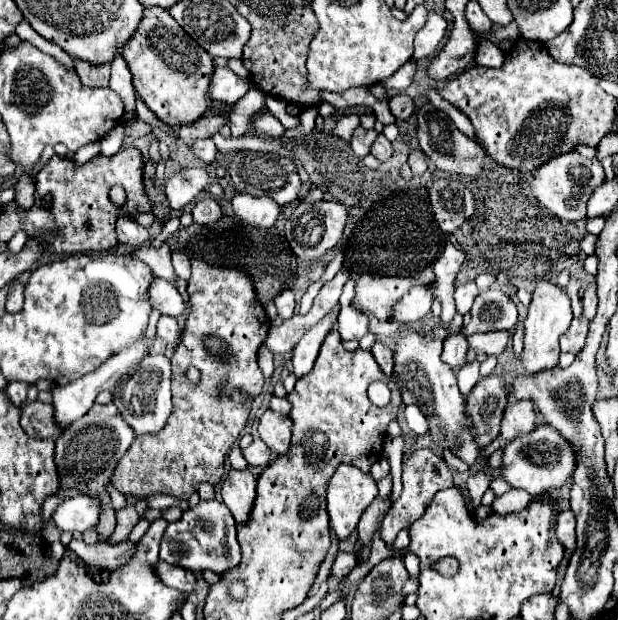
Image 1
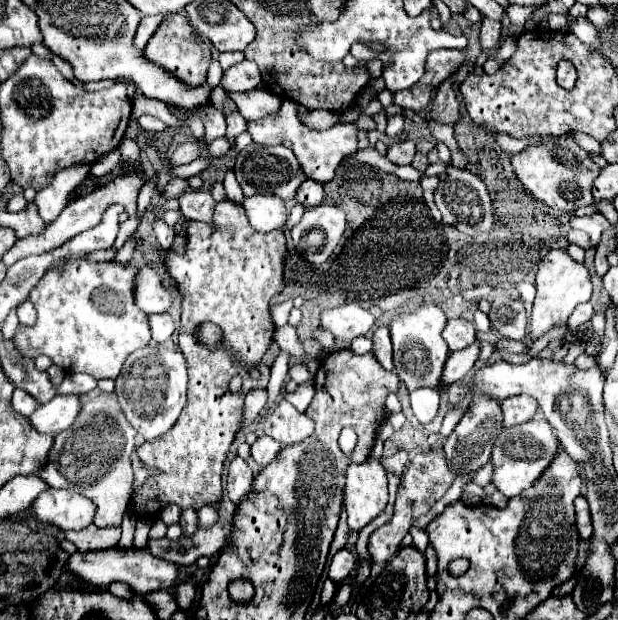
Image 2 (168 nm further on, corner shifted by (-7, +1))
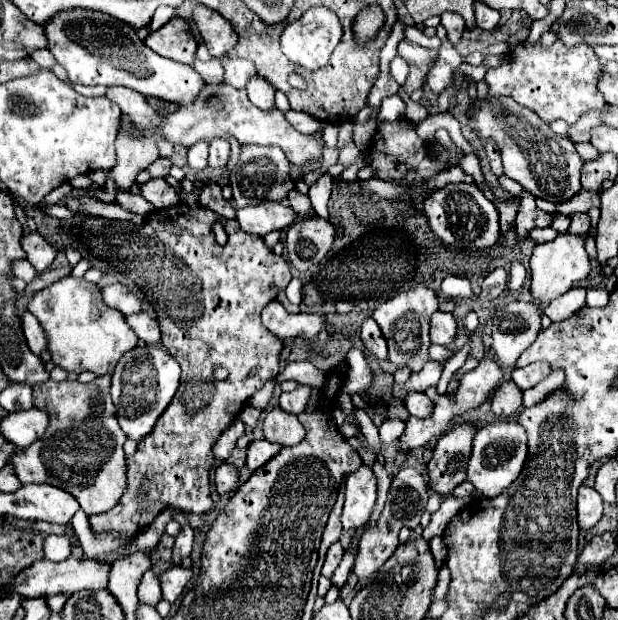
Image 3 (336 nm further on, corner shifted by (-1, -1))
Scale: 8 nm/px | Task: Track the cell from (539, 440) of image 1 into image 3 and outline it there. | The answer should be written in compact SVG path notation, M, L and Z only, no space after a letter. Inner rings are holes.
M494 421L484 427L480 427L474 435L472 443L472 455L470 463L466 467L468 481L474 485L476 491L480 491L484 497L496 497L506 487L512 485L512 481L520 475L524 461L526 461L528 445L526 445L526 431L520 423L512 421Z

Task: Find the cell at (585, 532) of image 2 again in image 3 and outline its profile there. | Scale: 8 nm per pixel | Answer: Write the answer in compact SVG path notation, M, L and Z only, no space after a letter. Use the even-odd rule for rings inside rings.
M580 487L578 493L578 523L580 529L592 529L602 517L602 497L594 487Z

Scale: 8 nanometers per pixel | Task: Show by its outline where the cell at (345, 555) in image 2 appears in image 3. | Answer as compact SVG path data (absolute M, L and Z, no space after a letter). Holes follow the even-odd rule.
M332 543L328 553L326 553L326 561L324 561L324 567L322 567L322 575L324 577L332 577L334 569L340 565L342 561L342 555L344 555L344 549L340 543Z

